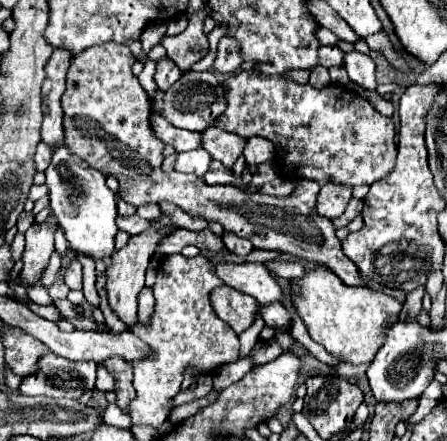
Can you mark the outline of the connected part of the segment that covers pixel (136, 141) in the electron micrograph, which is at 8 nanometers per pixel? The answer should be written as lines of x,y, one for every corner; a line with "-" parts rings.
106,42
76,54
68,66
66,92
62,94
64,108
64,144
68,150
86,160
104,176
114,176
120,182
118,198
132,206
172,202
192,218
218,222
230,234
248,238
254,248
288,252
298,258
316,262
332,270
344,284
366,284
358,276
358,268
346,260
340,240
334,234
332,220
314,214
320,184
298,178
290,196
266,196
260,192
246,194
236,186
210,186
198,176
182,172
164,172
164,142
154,136
150,124
150,98
132,74
134,56
124,44

